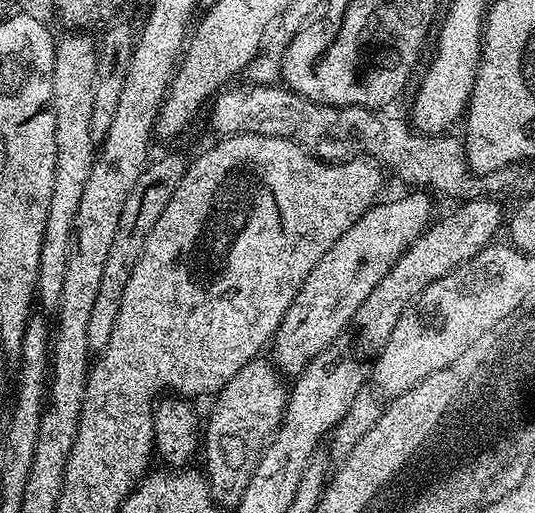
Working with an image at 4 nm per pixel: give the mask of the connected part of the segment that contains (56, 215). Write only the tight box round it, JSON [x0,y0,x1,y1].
[36,32,98,311]

